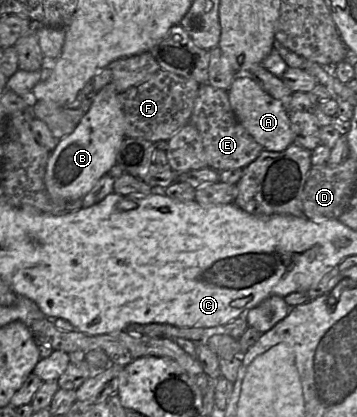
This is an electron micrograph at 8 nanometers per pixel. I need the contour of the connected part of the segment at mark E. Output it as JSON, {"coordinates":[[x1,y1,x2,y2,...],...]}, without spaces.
{"coordinates":[[202,84,194,102,190,123,200,133,207,155,208,167,218,172,236,168,244,169,263,150,263,147,238,121,231,108,226,90,215,88,209,84]]}

